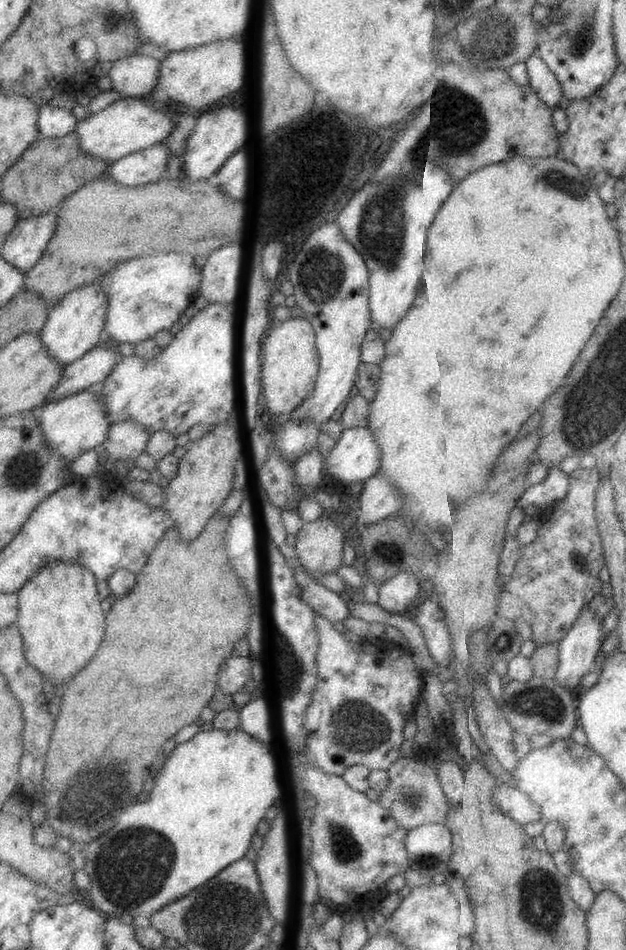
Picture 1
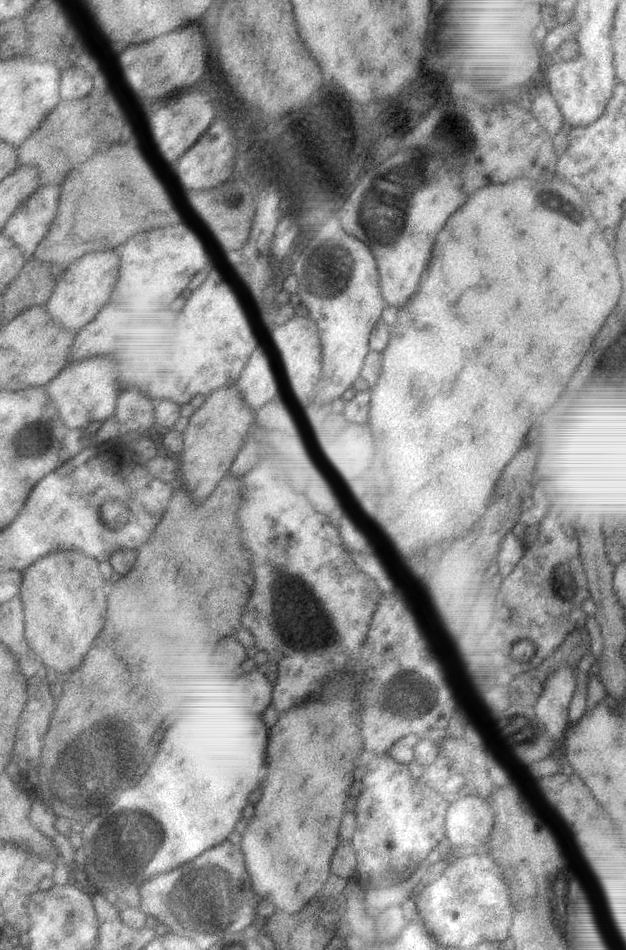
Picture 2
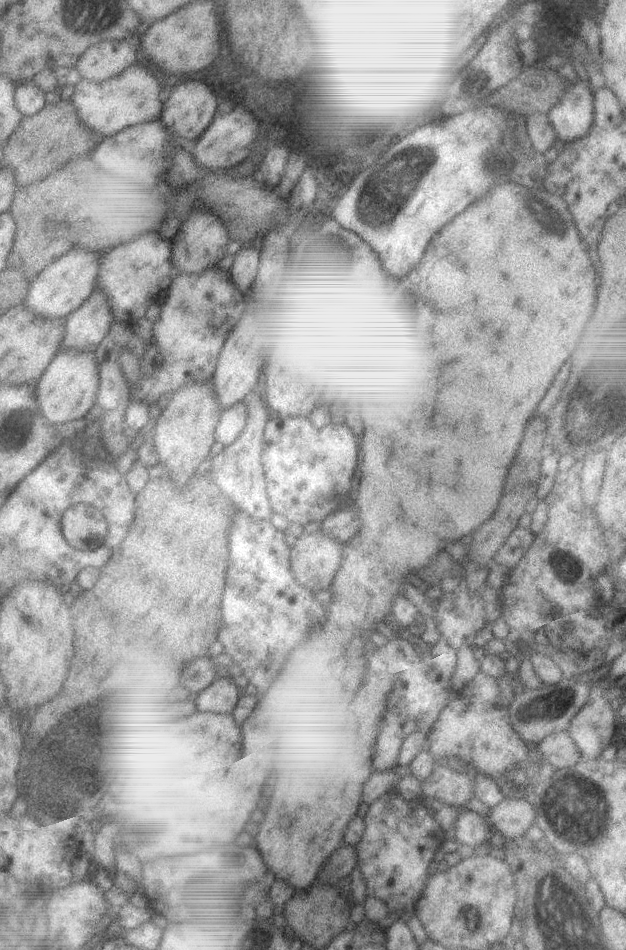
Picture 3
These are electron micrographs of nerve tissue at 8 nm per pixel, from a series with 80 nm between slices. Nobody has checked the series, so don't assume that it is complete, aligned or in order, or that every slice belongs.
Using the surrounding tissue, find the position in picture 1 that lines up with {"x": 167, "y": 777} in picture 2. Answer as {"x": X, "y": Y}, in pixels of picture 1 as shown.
{"x": 178, "y": 796}

